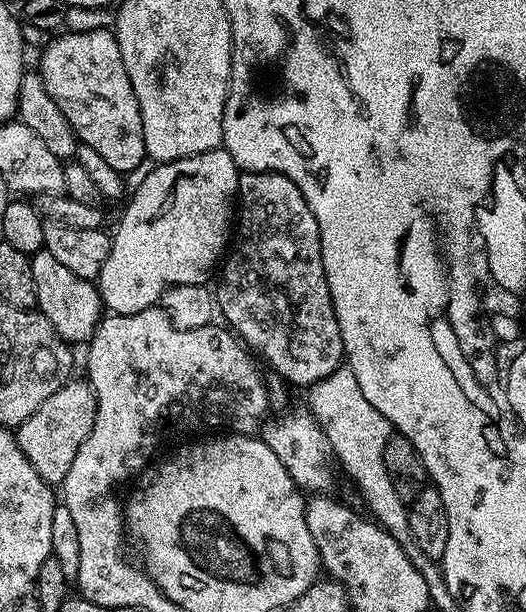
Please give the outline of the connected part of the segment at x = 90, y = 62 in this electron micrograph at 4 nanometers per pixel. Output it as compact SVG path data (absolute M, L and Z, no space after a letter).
M108 29L65 30L49 38L39 55L38 73L42 77L42 85L46 85L46 93L50 93L54 105L62 109L62 117L70 121L77 140L83 146L94 149L94 153L98 153L98 157L102 157L102 161L106 161L106 165L112 166L115 171L126 173L134 169L134 165L141 163L146 157L142 137L142 113L138 109L138 97L134 97L130 77L126 77L126 65L122 65L122 53L118 49L115 34Z

